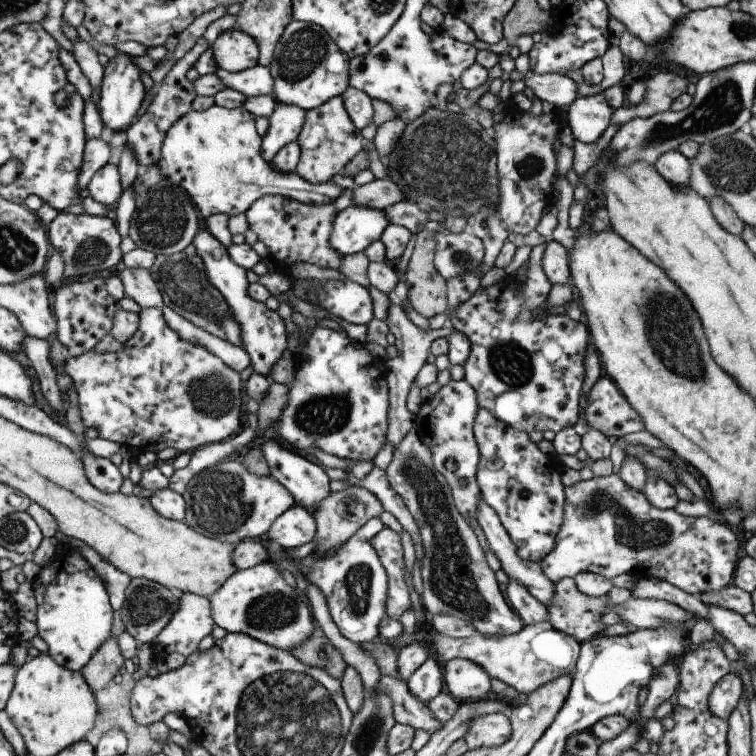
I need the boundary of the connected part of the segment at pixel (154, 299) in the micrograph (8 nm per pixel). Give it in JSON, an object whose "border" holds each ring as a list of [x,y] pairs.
{"border":[[[127,267],[119,277],[124,284],[125,297],[134,300],[141,309],[162,309],[166,306],[165,298],[160,295],[149,270]]]}

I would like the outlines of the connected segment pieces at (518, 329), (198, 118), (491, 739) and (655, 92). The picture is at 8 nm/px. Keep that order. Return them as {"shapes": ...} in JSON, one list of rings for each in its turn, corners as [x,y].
{"shapes":[[[[547,242],[532,247],[527,260],[524,289],[518,288],[515,276],[508,277],[486,289],[478,288],[472,298],[454,313],[447,312],[448,323],[470,340],[470,357],[463,365],[464,380],[476,392],[479,407],[509,428],[528,434],[534,431],[544,433],[547,430],[558,433],[574,427],[580,414],[579,398],[586,373],[585,356],[591,349],[589,333],[583,320],[575,322],[568,316],[548,315],[545,312],[553,286],[541,267],[546,246]]],[[[213,105],[204,111],[189,111],[168,130],[161,147],[161,158],[156,163],[165,179],[182,188],[204,218],[213,214],[238,215],[246,213],[252,204],[265,195],[277,195],[301,204],[331,204],[343,193],[343,189],[329,181],[312,185],[297,173],[279,173],[261,156],[261,137],[256,131],[255,119],[243,107],[228,109]]],[[[506,712],[474,715],[463,737],[468,749],[498,747],[509,740],[511,725]]],[[[662,70],[646,81],[644,100],[636,106],[621,107],[612,116],[611,124],[624,125],[630,120],[649,118],[671,111],[672,104],[687,91],[687,78],[676,70]]]]}

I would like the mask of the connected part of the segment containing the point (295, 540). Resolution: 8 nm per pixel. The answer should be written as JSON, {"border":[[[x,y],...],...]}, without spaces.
{"border":[[[295,505],[274,520],[267,534],[268,540],[282,549],[293,549],[312,542],[316,532],[317,525],[311,512]]]}

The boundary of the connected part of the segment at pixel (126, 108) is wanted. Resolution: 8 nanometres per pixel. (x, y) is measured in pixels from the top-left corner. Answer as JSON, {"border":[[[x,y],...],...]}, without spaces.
{"border":[[[123,53],[110,60],[104,68],[103,80],[100,89],[100,104],[98,104],[103,126],[112,130],[112,133],[126,131],[133,123],[139,120],[138,111],[146,93],[140,80],[140,70],[131,60],[131,57]]]}

